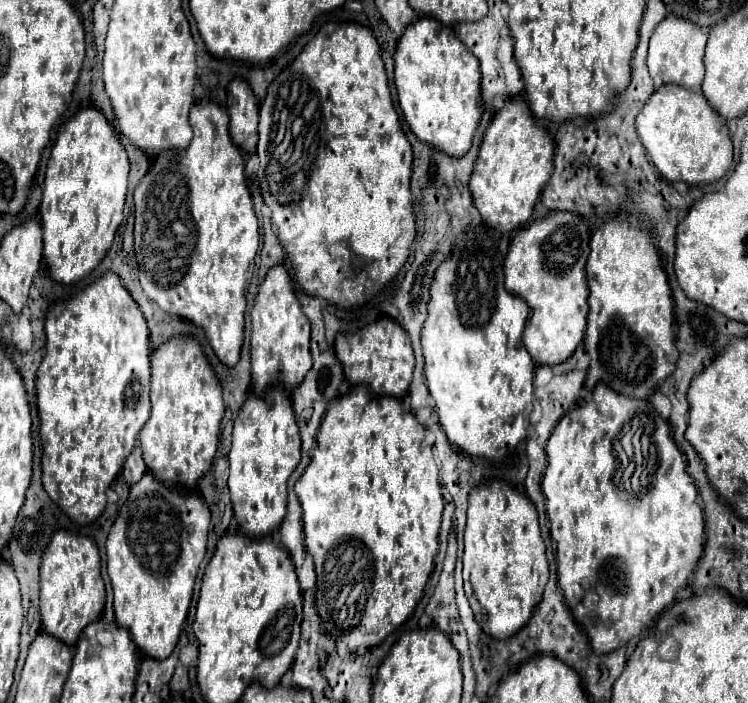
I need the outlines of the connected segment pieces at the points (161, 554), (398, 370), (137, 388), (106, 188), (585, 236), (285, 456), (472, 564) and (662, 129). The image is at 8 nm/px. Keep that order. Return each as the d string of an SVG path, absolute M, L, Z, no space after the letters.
M146 473L134 487L130 487L130 497L120 509L116 523L110 529L106 541L108 553L108 575L114 587L114 611L118 627L126 627L130 637L140 647L140 651L154 659L166 659L180 637L182 623L186 621L192 589L196 581L198 567L206 555L206 535L210 525L210 511L198 493L178 493L166 489L154 475Z
M384 317L372 325L366 325L356 335L340 333L336 337L334 351L350 385L368 385L374 395L390 395L396 399L402 399L408 393L416 361L410 337L398 323L394 323L394 319Z
M104 273L96 283L84 287L74 299L62 301L52 305L48 317L46 317L46 355L36 371L36 397L38 397L38 415L40 415L40 445L42 445L42 483L46 487L46 493L58 507L76 523L92 523L100 517L102 509L106 507L106 491L110 489L112 481L122 471L122 465L130 451L136 445L136 437L142 429L142 425L150 417L150 337L148 327L142 317L142 311L138 309L132 295L124 289L120 277L116 273Z
M94 107L82 109L60 127L52 147L44 197L40 203L44 261L54 281L70 285L90 275L106 257L116 229L122 223L122 209L128 191L130 163L114 127Z
M568 211L548 213L518 231L510 241L504 259L504 287L512 295L522 297L530 307L530 319L524 327L522 343L536 365L552 367L566 361L584 339L588 317L588 285L584 269L588 243L590 229L586 219Z
M282 387L268 389L264 397L248 395L238 419L234 421L230 449L230 501L238 529L250 539L272 535L286 517L288 477L300 461L300 435L294 423L290 397Z
M494 481L492 485L478 485L470 493L468 521L464 531L464 591L474 611L474 619L482 631L494 639L508 639L518 633L530 621L530 615L540 603L548 575L546 545L540 537L538 513L532 501L502 481Z
M662 85L638 113L636 127L650 161L662 179L670 183L714 183L732 165L732 141L726 121L718 117L698 89Z

